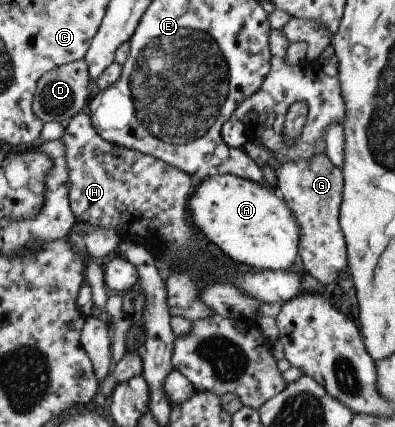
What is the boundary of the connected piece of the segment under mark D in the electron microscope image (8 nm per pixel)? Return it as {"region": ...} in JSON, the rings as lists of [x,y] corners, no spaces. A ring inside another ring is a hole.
{"region":[[[76,60],[47,71],[38,80],[32,109],[36,117],[44,124],[53,122],[60,125],[62,121],[68,121],[78,113],[87,110],[88,102],[94,98],[94,94],[95,91],[85,60]]]}

